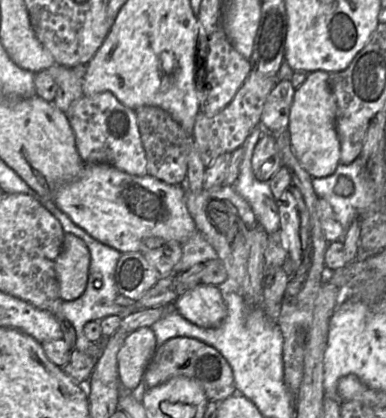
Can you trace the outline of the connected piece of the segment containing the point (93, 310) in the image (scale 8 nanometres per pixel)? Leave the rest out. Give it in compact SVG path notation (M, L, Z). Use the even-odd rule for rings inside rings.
M39 199L40 202L48 209L48 211L57 219L62 225L65 233L71 233L82 239L90 252L90 266L88 273L87 286L83 294L72 301L63 301L61 304L61 313L63 317L70 322L76 332L75 348L80 351L87 350L92 342L89 341L84 333L83 327L89 321L100 321L105 317L117 315L121 318L137 311L135 303L129 306L121 306L116 303L116 298L119 294L115 283L115 269L122 253L116 249L102 244L101 242L90 236L85 230L76 225L65 213L58 209L53 200Z

